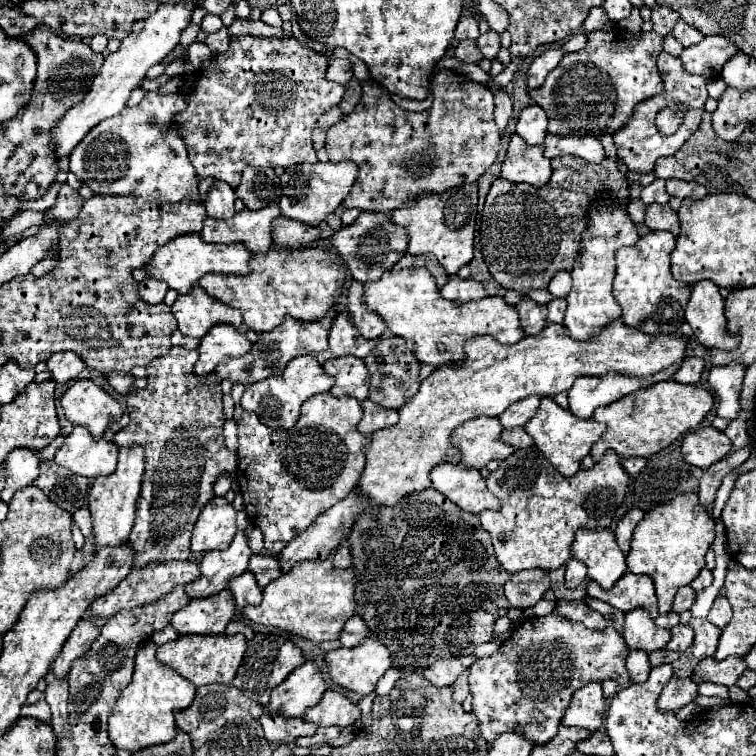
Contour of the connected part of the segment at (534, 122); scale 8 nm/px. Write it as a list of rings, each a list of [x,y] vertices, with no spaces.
[[[537,104],[521,110],[519,120],[517,120],[517,134],[531,146],[543,144],[545,134],[547,134],[547,118],[545,118],[545,112]]]

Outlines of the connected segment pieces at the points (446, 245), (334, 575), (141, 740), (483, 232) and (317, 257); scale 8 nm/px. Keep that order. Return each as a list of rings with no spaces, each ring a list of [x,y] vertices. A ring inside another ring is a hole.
[[[461,184],[443,194],[423,192],[421,196],[393,210],[391,216],[395,224],[409,230],[409,254],[417,256],[431,252],[449,276],[471,262],[477,220],[477,184]]]
[[[327,560],[299,562],[295,568],[263,590],[263,602],[259,606],[247,606],[243,614],[257,624],[273,626],[307,638],[315,644],[325,640],[339,640],[345,622],[357,616],[355,600],[355,574],[351,570],[339,570]]]
[[[145,640],[135,656],[135,670],[131,684],[121,692],[119,700],[115,702],[111,716],[109,716],[109,738],[115,748],[125,748],[129,752],[137,752],[147,746],[165,744],[175,734],[175,722],[173,722],[173,710],[175,708],[187,708],[195,698],[195,686],[189,684],[189,680],[181,678],[175,670],[169,670],[169,666],[163,666],[155,658],[155,642]]]
[[[567,154],[553,158],[551,168],[553,174],[543,188],[497,178],[487,194],[479,226],[481,252],[491,276],[507,290],[547,288],[557,272],[569,272],[581,250],[579,236],[585,230],[585,208],[591,196],[597,192],[629,196],[627,178],[613,160],[589,164]]]
[[[271,248],[267,254],[253,254],[249,274],[205,274],[199,286],[215,300],[239,308],[243,314],[243,328],[257,334],[269,332],[283,322],[285,314],[297,320],[313,322],[331,310],[347,284],[347,268],[339,254],[325,248],[283,250]]]

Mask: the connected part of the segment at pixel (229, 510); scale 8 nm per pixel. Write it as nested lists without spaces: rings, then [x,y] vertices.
[[[211,498],[195,522],[191,550],[203,554],[209,550],[229,548],[233,536],[237,534],[235,514],[235,508],[225,498]]]

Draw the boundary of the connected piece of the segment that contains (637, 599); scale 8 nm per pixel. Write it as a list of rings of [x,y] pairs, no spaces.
[[[627,572],[611,590],[601,590],[597,582],[589,582],[587,594],[591,598],[599,598],[621,612],[631,612],[635,608],[645,608],[653,618],[657,618],[657,598],[653,580],[645,574],[637,576]]]

